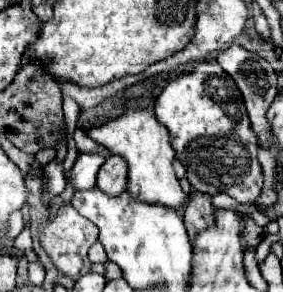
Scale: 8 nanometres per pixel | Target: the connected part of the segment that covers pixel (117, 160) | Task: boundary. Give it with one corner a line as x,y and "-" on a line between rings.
111,155
99,169
97,189
115,197
127,189
127,163
119,155

